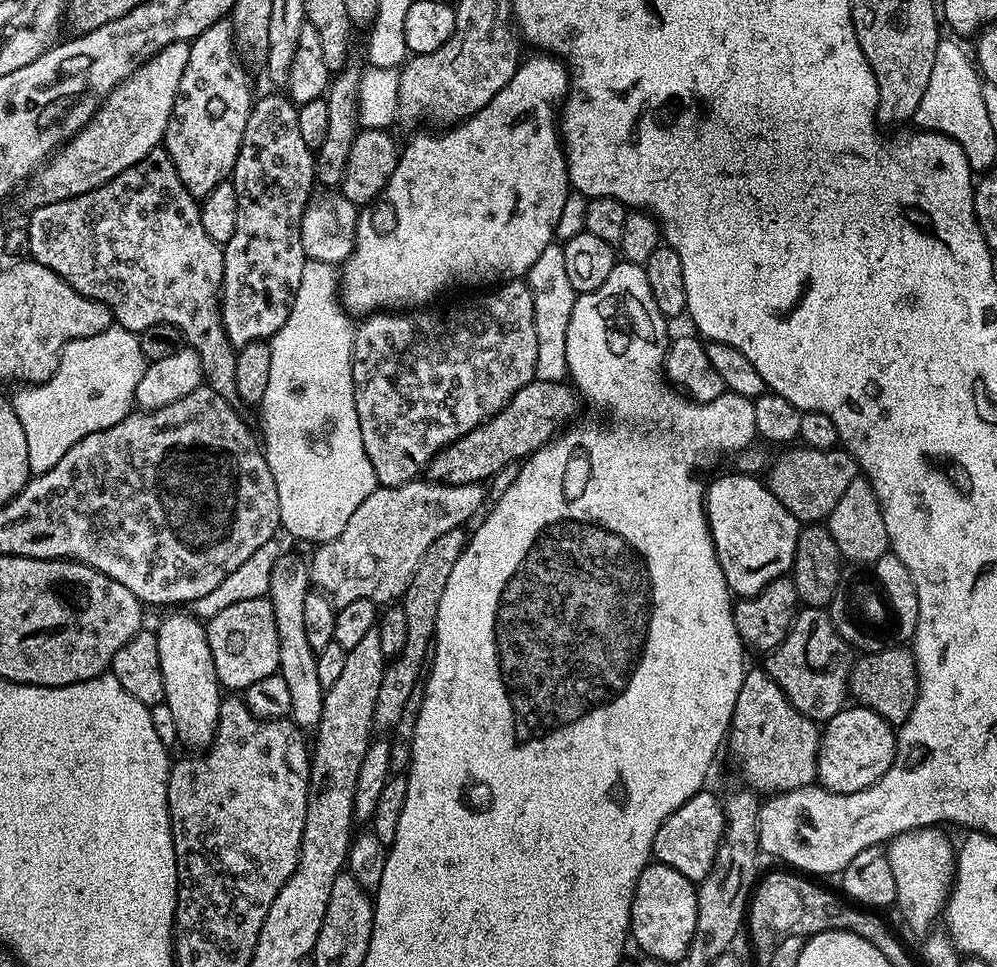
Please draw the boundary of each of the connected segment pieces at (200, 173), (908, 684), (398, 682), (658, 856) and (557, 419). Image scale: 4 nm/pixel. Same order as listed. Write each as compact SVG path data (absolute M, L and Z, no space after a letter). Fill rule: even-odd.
M231 19L219 20L214 22L214 26L202 30L202 34L190 41L188 49L190 62L186 62L186 70L182 70L182 82L178 82L178 94L174 98L170 122L164 131L162 147L170 154L174 170L178 170L178 178L182 178L182 186L186 186L192 196L203 198L210 194L210 190L214 190L214 186L232 175L238 150L242 146L242 134L246 134L246 118L250 118L254 95L252 80L248 77L249 69L242 63L236 50Z
M888 646L881 647L878 652L861 655L852 665L848 690L851 699L859 707L874 710L893 726L904 724L918 694L916 657L907 647L888 648Z
M463 527L446 530L442 538L437 538L430 546L430 550L422 554L422 562L418 562L418 570L414 570L414 578L404 591L402 607L408 619L408 637L400 655L387 661L382 682L378 686L378 702L374 702L372 719L372 727L377 733L387 733L384 732L387 728L388 731L395 729L398 718L402 718L402 710L406 710L410 694L418 690L414 686L414 681L420 672L425 671L426 661L430 656L430 641L436 634L438 602L442 598L442 590L446 590L446 582L454 570L454 562L458 562L462 550L468 545L469 533L464 531Z
M701 790L694 794L662 826L658 826L658 834L654 834L653 857L659 863L670 866L673 872L682 874L690 882L699 882L710 874L714 866L714 858L720 849L720 839L724 833L724 807L721 797L709 790Z
M531 380L510 398L501 412L496 412L485 424L470 430L470 434L462 434L462 438L450 442L438 455L432 457L426 469L427 479L437 484L488 482L491 476L498 475L507 464L515 465L523 461L561 430L567 429L577 419L575 416L580 404L581 397L571 383Z

